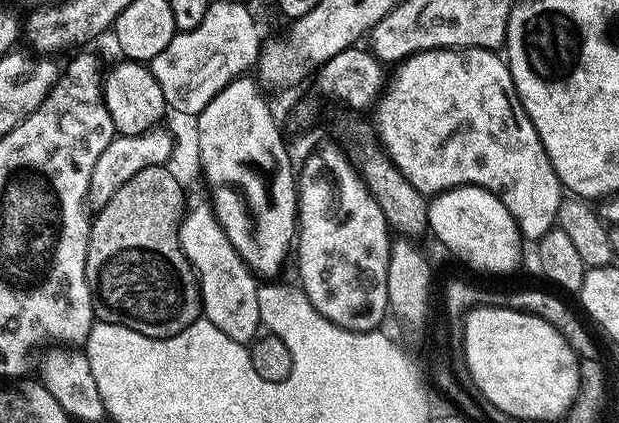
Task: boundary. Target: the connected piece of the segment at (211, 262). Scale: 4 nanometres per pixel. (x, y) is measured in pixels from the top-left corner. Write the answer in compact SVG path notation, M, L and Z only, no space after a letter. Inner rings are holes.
M206 194L195 195L186 200L183 221L179 225L179 240L185 257L199 277L199 296L203 299L202 314L225 337L244 345L250 344L260 334L259 287L256 276L241 261L225 237L223 227L217 221Z

